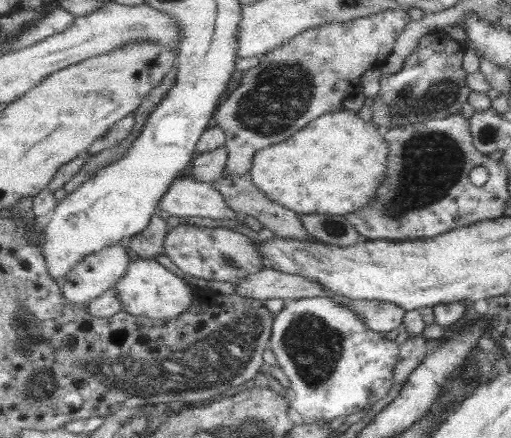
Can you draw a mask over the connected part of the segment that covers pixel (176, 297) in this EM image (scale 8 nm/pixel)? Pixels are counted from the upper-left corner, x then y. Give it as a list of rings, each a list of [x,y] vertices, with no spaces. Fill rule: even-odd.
[[[141,257],[133,260],[129,272],[117,283],[125,310],[135,316],[157,319],[175,319],[194,305],[194,292],[181,274],[175,274],[157,259]]]

